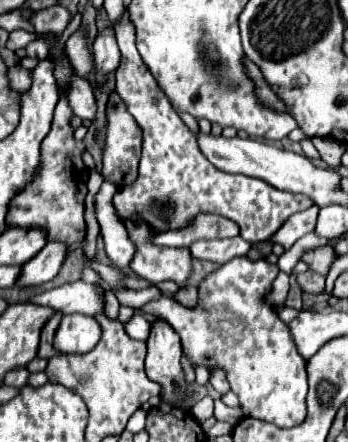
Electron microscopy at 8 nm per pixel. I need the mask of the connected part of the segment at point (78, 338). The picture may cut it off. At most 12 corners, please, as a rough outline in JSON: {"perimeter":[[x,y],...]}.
{"perimeter":[[68,314],[54,344],[60,354],[84,354],[98,344],[92,316]]}

